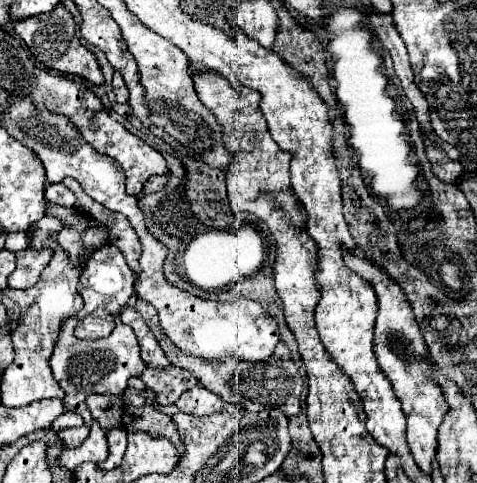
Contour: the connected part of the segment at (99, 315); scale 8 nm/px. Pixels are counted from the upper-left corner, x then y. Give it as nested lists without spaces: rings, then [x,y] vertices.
[[[97,309],[89,317],[79,321],[75,335],[79,339],[101,339],[107,337],[111,331],[113,331],[113,317],[107,311]]]

